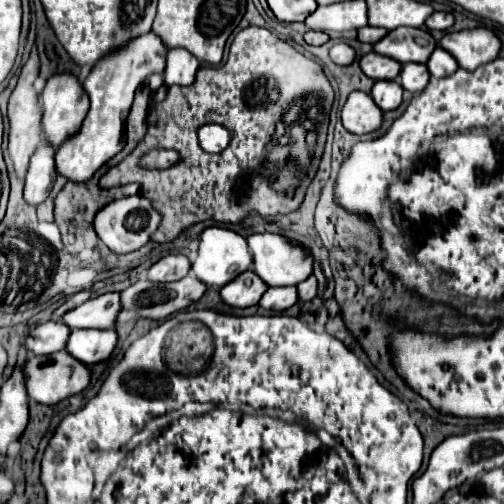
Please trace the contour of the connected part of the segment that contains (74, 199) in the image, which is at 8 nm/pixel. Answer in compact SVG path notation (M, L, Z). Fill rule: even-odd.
M104 168L100 172L96 172L96 176L92 176L92 180L88 180L88 184L66 184L64 190L58 194L56 198L56 208L54 208L54 218L56 224L62 232L62 242L68 250L72 252L80 252L84 248L96 248L98 244L98 236L94 230L94 216L96 212L100 212L106 204L124 198L124 196L134 196L138 192L136 184L128 184L128 186L120 186L120 188L112 188L112 190L102 190L98 186L98 180L102 176Z

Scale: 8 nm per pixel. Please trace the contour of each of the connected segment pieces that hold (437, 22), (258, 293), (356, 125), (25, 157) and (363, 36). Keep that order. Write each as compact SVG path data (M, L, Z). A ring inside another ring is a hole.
M434 12L426 20L428 30L450 30L452 24L454 24L454 18L452 18L452 14L446 14L446 12Z
M246 270L236 280L228 282L220 290L220 296L228 306L248 308L248 306L258 304L266 290L268 290L268 286L252 270Z
M360 90L350 92L342 108L342 124L352 134L374 132L382 124L382 110L376 108L370 94Z
M32 50L32 56L26 62L26 66L22 68L20 80L18 80L18 84L10 96L10 102L8 102L8 122L10 122L8 154L10 154L10 160L14 164L18 178L26 176L28 166L30 166L30 158L36 152L36 146L42 142L42 136L40 136L40 102L38 102L38 96L34 92L36 76L38 76L38 56L36 56L36 50Z
M364 26L358 30L358 40L360 42L368 42L374 44L376 40L380 40L386 34L386 28L372 28L372 26Z

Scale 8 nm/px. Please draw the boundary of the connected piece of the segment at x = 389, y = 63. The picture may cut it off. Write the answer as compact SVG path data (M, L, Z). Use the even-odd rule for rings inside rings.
M370 52L370 54L360 58L360 68L372 80L394 80L400 74L402 64L392 60L392 58Z

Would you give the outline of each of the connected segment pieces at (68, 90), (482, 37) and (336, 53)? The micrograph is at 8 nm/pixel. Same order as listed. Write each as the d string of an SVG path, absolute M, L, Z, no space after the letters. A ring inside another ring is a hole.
M56 74L46 82L40 100L42 100L44 142L56 152L68 138L76 136L76 132L80 132L82 120L88 112L88 96L82 90L82 84L72 74Z
M488 28L448 32L438 44L440 48L448 50L466 70L474 70L480 64L494 60L500 52L500 40Z
M338 42L338 44L334 44L334 46L330 48L330 58L332 58L336 64L346 66L346 64L350 64L350 62L356 58L356 52L354 52L352 46L348 46L348 44L344 44L344 42Z

